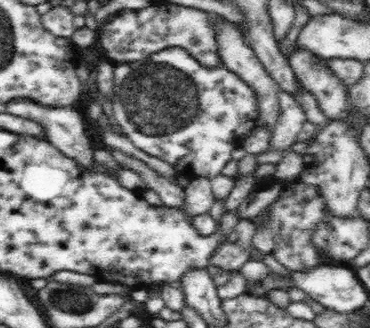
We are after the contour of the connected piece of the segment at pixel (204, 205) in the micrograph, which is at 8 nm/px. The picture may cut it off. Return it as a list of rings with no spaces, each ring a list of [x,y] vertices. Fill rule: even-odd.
[[[190,177],[190,182],[183,188],[183,191],[185,199],[180,209],[188,216],[195,217],[199,214],[208,214],[210,208],[214,206],[215,196],[209,178]]]

